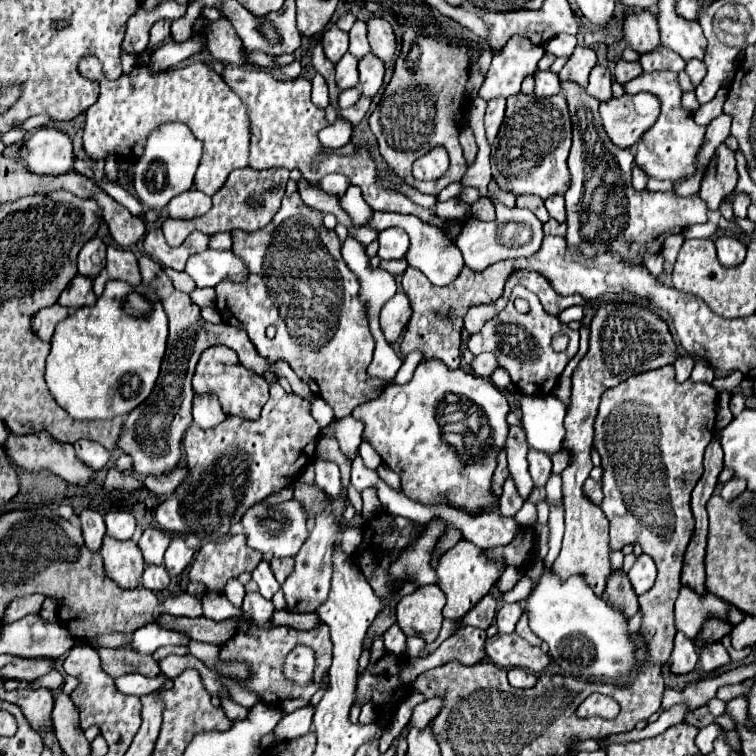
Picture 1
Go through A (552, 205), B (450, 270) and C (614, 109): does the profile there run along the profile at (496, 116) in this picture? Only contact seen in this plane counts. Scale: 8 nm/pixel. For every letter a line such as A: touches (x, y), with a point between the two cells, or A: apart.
A: apart
B: apart
C: apart

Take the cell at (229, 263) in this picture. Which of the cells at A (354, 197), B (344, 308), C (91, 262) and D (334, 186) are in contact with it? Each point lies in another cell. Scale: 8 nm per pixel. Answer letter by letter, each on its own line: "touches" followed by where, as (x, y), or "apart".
A: apart
B: touches (232, 279)
C: apart
D: apart

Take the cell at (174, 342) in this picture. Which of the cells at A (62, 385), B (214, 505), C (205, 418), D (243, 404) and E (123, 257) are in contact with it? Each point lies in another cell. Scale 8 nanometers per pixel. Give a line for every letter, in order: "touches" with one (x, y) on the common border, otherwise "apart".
A: touches (165, 346)
B: touches (184, 435)
C: touches (191, 409)
D: touches (227, 347)
E: touches (140, 272)

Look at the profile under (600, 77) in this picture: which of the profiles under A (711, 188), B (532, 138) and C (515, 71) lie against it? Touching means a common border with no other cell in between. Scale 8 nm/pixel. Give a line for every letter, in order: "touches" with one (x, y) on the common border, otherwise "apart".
A: apart
B: apart
C: apart

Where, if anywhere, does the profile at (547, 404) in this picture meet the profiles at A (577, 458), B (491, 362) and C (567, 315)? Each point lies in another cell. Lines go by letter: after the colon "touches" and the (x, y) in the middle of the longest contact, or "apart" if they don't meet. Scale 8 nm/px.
A: touches (564, 428)
B: apart
C: apart

